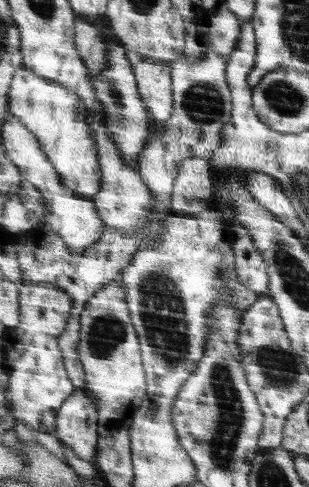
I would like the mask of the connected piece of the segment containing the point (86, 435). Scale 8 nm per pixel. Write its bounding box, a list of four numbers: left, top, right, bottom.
[58,388,99,460]

